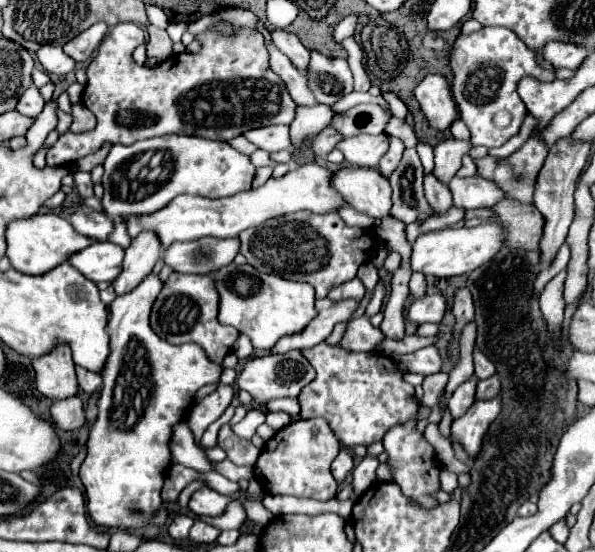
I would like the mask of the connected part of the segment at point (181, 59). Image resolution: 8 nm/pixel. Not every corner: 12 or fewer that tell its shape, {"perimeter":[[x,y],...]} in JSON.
{"perimeter":[[117,24],[87,68],[97,126],[47,166],[105,142],[231,140],[291,124],[263,34],[199,34],[197,54],[139,66]]}

